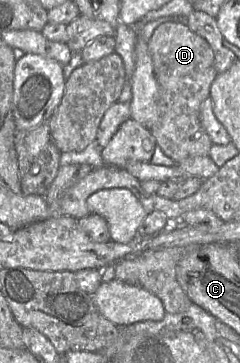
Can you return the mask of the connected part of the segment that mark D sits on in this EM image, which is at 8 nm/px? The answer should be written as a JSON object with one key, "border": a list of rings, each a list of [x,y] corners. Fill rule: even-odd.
{"border":[[[181,22],[160,24],[149,38],[147,45],[158,82],[158,120],[151,128],[157,145],[176,163],[193,156],[209,155],[213,143],[201,124],[200,106],[210,96],[211,84],[218,74],[210,45],[205,39],[191,31],[187,24]]]}

